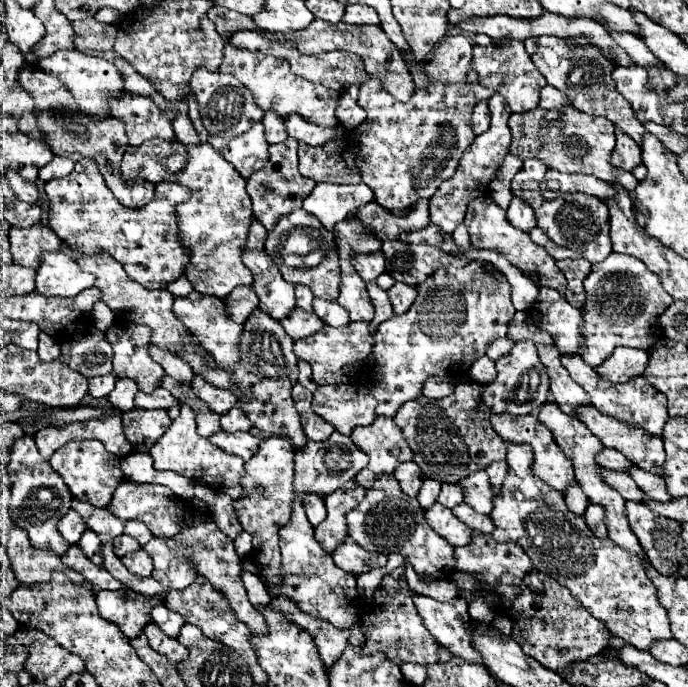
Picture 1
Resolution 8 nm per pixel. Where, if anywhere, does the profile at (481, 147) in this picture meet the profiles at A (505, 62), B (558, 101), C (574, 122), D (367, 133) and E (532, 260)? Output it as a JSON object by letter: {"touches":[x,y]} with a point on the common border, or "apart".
{"A":{"touches":[505,101]},"B":"apart","C":{"touches":[510,132]},"D":{"touches":[455,170]},"E":{"touches":[469,204]}}

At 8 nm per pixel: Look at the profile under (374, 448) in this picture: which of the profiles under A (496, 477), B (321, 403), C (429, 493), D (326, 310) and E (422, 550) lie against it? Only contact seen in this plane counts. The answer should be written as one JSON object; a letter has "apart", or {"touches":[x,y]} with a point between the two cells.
{"A":"apart","B":{"touches":[363,425]},"C":"apart","D":"apart","E":{"touches":[377,477]}}

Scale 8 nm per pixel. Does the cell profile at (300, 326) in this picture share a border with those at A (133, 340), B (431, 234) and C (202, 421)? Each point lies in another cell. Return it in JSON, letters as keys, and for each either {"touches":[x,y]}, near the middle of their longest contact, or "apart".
{"A":"apart","B":"apart","C":"apart"}

